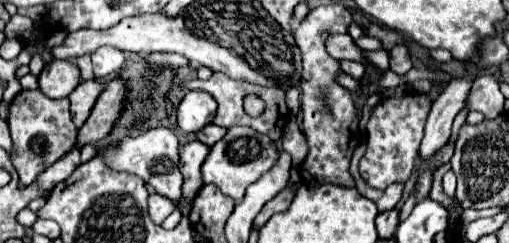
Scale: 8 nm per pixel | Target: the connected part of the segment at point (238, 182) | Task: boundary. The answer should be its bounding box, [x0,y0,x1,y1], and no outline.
[202,127,278,201]

